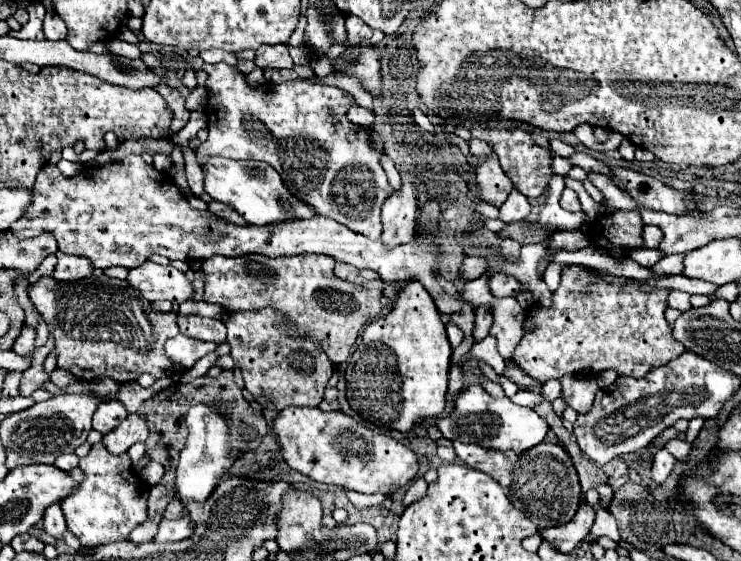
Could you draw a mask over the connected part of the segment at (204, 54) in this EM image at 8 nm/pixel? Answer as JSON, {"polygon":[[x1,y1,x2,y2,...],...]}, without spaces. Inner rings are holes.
{"polygon":[[207,49,207,51,201,51,199,55,205,63,227,63,231,67,237,65,237,55,235,53,229,53,229,51,223,51,223,49]]}

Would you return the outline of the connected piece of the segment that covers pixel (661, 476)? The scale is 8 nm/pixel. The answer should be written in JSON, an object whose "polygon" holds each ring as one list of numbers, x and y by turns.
{"polygon":[[661,447,655,453,653,463,651,463,651,477,653,477,653,481,655,483,663,483,667,479,667,475,671,473,673,465,675,465,675,457,665,447]]}

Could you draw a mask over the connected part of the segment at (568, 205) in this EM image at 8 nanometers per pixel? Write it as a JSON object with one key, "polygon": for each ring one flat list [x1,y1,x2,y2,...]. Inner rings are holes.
{"polygon":[[565,189,565,191,563,191,559,203,561,203,561,207,567,209,567,211,579,211,579,209,581,209,581,203,579,203,579,199,577,199,577,193,571,191,571,189]]}

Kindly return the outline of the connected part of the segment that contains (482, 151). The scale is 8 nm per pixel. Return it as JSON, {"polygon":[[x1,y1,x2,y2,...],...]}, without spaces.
{"polygon":[[471,139,471,141,469,141,469,149,471,149,473,155,477,155,477,157,481,157,481,159,485,159,485,157,491,153,491,147,489,147,487,143,479,141,479,139]]}

